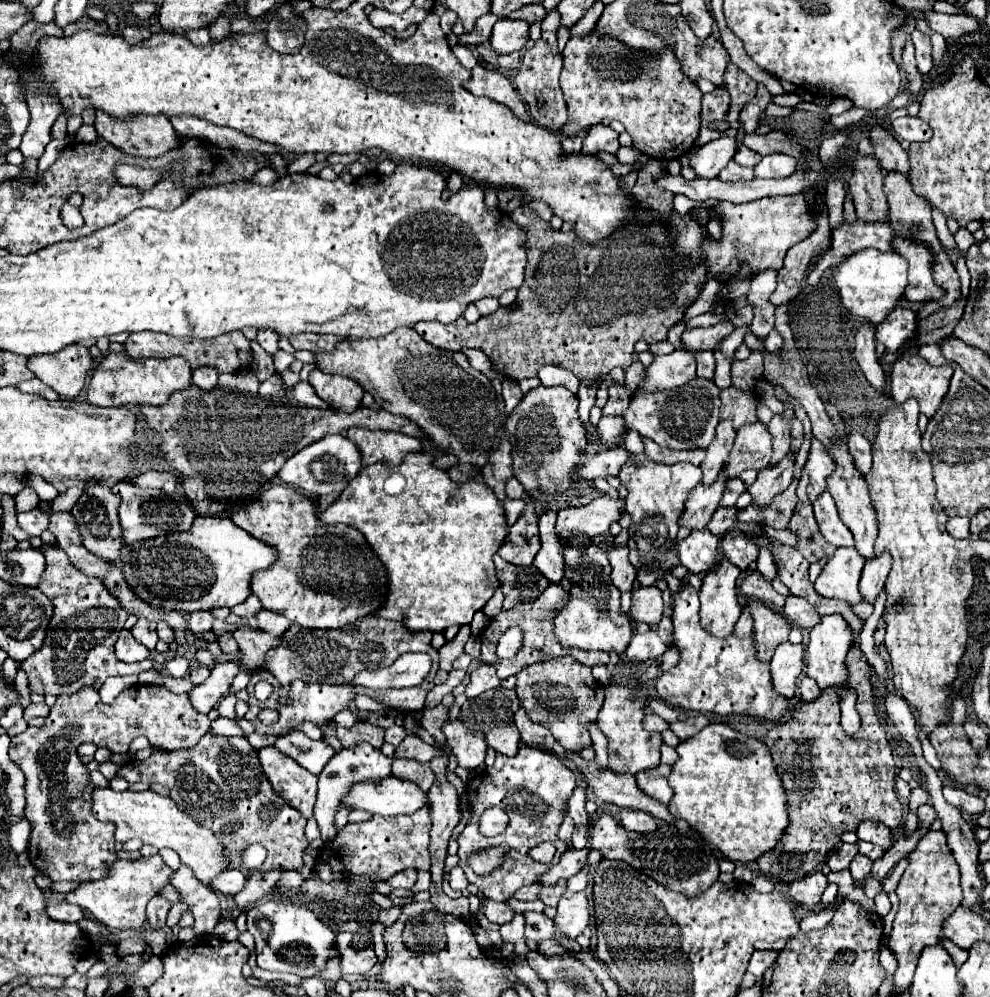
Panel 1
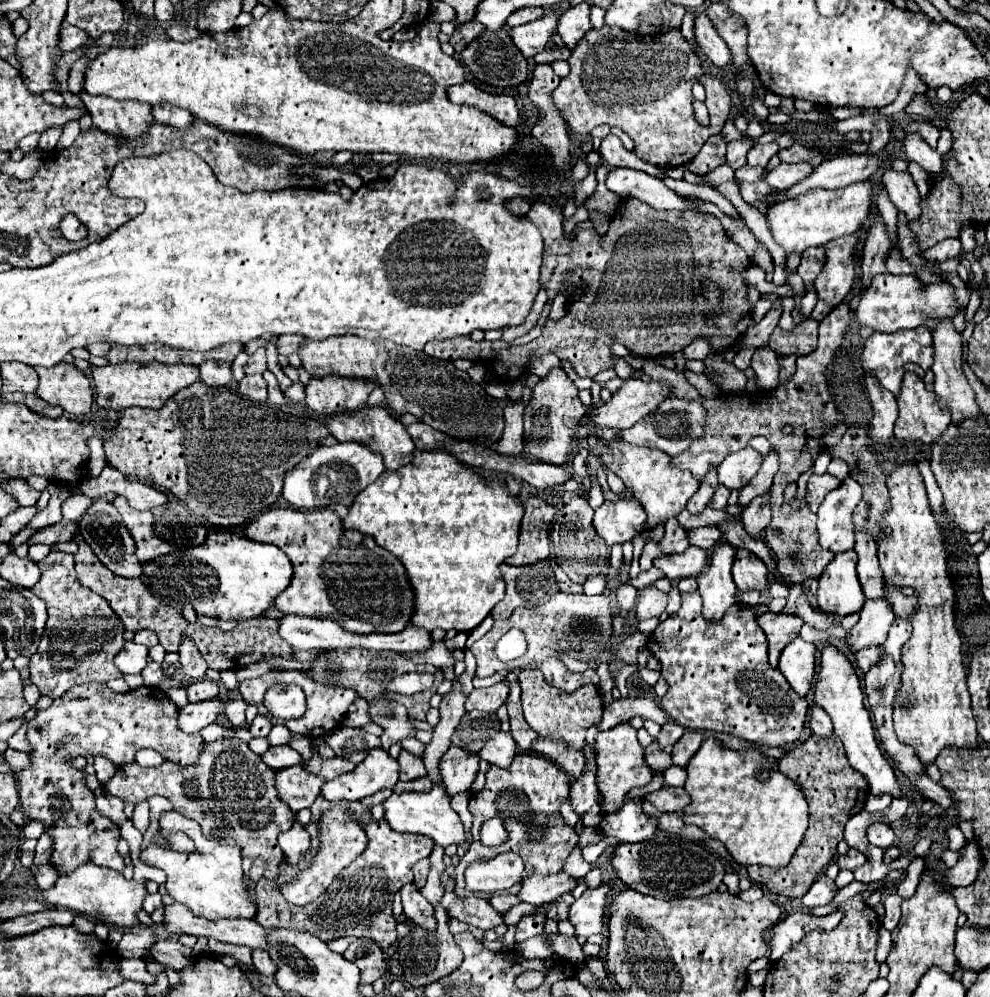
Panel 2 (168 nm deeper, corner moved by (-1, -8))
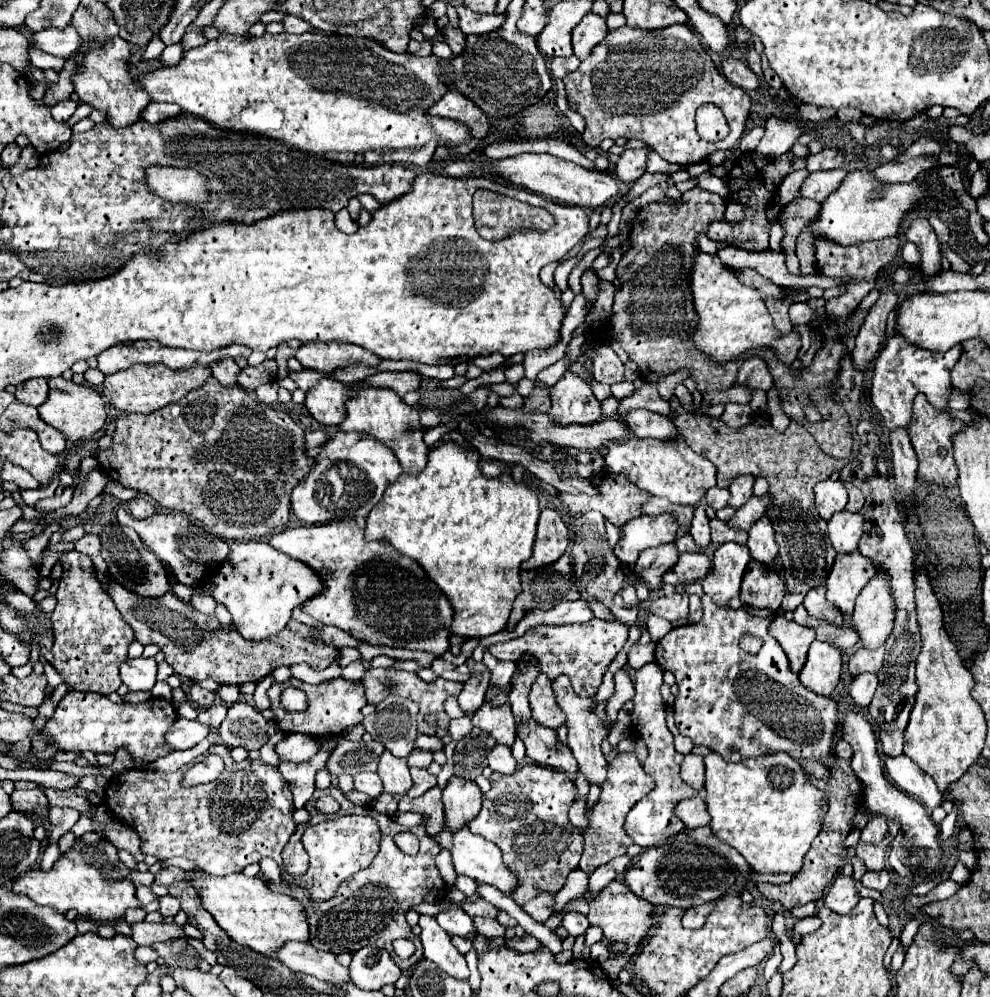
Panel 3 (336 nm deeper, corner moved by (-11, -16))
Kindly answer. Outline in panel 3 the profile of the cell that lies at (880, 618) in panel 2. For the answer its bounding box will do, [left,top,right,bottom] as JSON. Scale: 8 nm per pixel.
[847,646,883,678]

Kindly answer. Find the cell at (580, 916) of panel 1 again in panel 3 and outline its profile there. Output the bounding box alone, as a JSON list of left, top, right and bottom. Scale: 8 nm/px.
[589,882,655,946]

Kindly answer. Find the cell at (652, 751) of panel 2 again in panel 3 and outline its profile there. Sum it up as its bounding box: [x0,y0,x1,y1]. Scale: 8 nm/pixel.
[625,662,697,848]

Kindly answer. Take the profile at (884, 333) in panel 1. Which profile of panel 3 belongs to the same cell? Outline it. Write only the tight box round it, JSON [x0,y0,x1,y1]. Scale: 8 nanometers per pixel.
[871,336,963,430]

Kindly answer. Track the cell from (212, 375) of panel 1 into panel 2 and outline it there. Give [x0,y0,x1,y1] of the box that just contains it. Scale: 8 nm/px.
[199,362,233,388]

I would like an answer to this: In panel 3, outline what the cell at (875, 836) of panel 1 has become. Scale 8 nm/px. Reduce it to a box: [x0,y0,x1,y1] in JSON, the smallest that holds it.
[861,814,887,842]

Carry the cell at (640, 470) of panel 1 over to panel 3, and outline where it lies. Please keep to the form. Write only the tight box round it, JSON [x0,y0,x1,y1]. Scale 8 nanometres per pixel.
[605,438,715,506]

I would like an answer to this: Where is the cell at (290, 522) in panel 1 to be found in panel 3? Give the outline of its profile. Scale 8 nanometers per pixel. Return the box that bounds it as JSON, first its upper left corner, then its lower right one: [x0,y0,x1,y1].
[269,520,453,658]

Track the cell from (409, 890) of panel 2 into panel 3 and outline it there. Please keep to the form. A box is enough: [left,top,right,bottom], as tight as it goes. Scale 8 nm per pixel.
[419,914,469,980]

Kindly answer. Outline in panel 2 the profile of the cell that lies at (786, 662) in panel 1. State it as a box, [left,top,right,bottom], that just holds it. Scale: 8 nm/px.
[779,638,815,698]

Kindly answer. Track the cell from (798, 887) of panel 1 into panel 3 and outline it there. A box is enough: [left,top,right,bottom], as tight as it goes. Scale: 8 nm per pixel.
[823,874,881,914]

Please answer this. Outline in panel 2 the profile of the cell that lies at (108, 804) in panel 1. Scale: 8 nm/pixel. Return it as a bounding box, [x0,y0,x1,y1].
[141,812,257,920]

